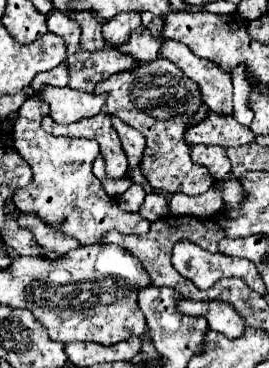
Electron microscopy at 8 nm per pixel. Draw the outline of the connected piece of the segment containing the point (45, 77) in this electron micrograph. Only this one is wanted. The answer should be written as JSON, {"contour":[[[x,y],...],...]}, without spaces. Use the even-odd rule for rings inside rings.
{"contour":[[[59,64],[57,68],[53,68],[53,70],[47,70],[47,72],[41,72],[41,74],[37,74],[33,80],[31,80],[31,84],[29,84],[29,88],[31,88],[31,92],[33,94],[41,94],[41,86],[65,86],[69,82],[69,72],[65,72],[65,64]]]}

